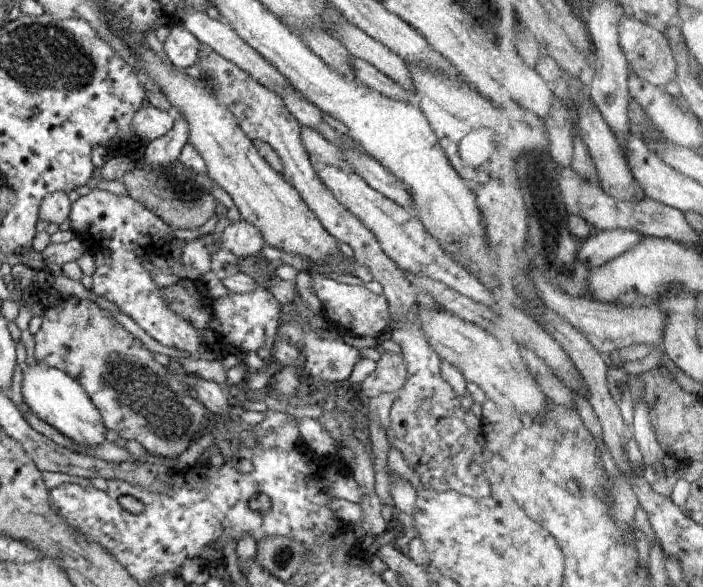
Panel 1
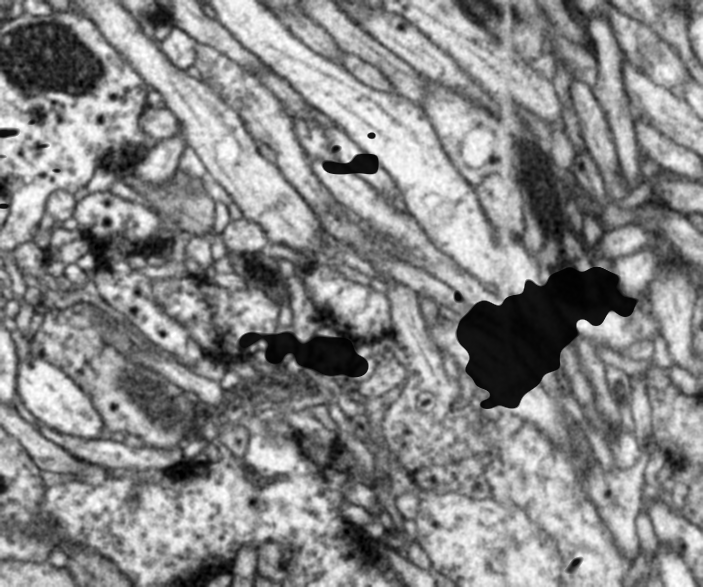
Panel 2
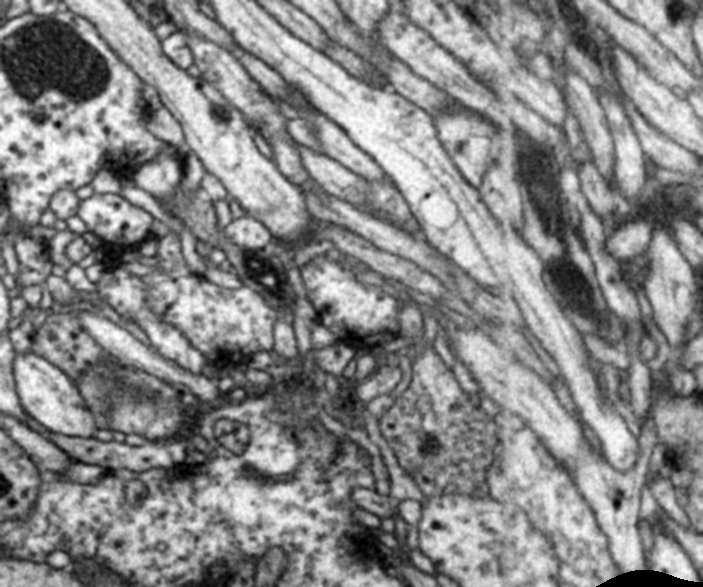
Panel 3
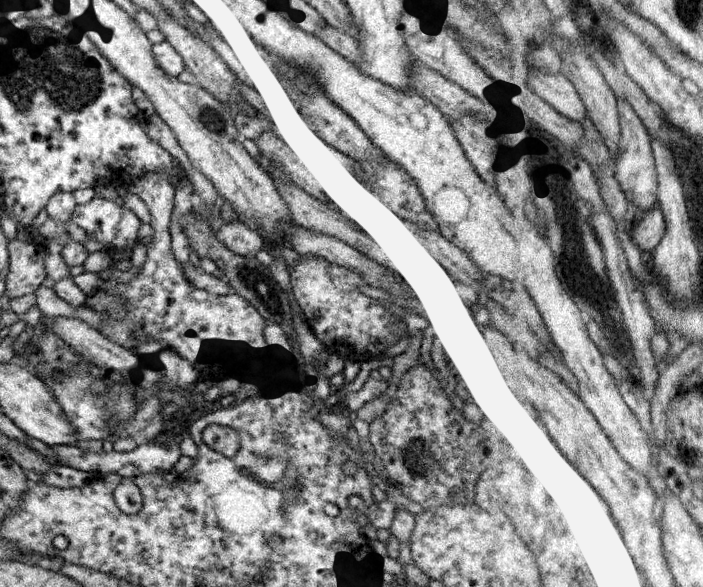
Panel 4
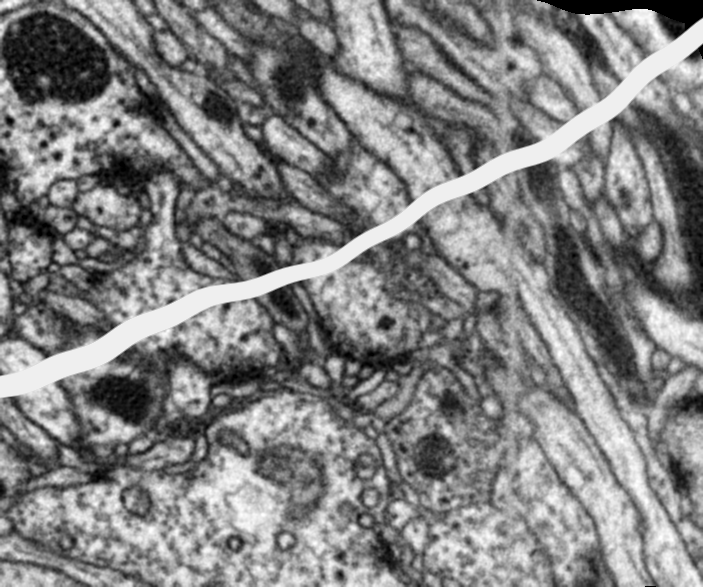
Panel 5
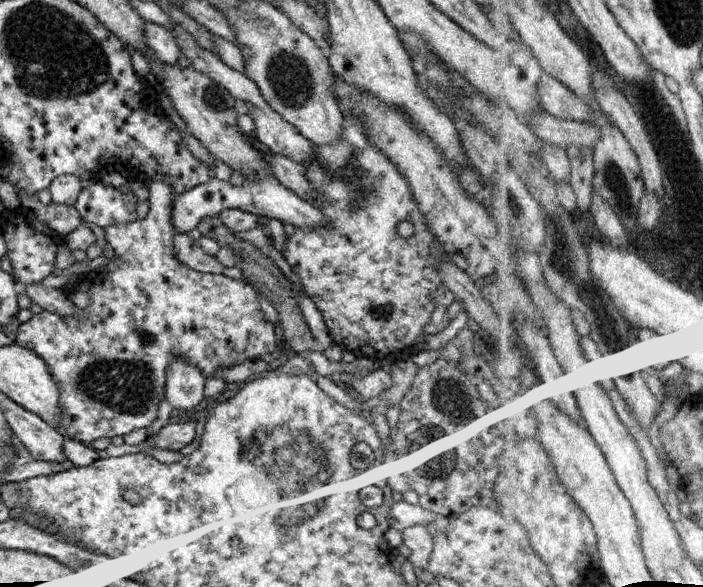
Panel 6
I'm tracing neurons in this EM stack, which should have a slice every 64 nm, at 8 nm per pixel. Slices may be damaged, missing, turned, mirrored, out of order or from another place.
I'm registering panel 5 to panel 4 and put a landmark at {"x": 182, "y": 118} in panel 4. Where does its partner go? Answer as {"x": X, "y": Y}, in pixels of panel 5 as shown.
{"x": 186, "y": 105}

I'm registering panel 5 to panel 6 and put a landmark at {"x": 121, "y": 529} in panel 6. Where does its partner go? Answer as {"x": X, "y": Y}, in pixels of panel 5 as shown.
{"x": 126, "y": 540}

